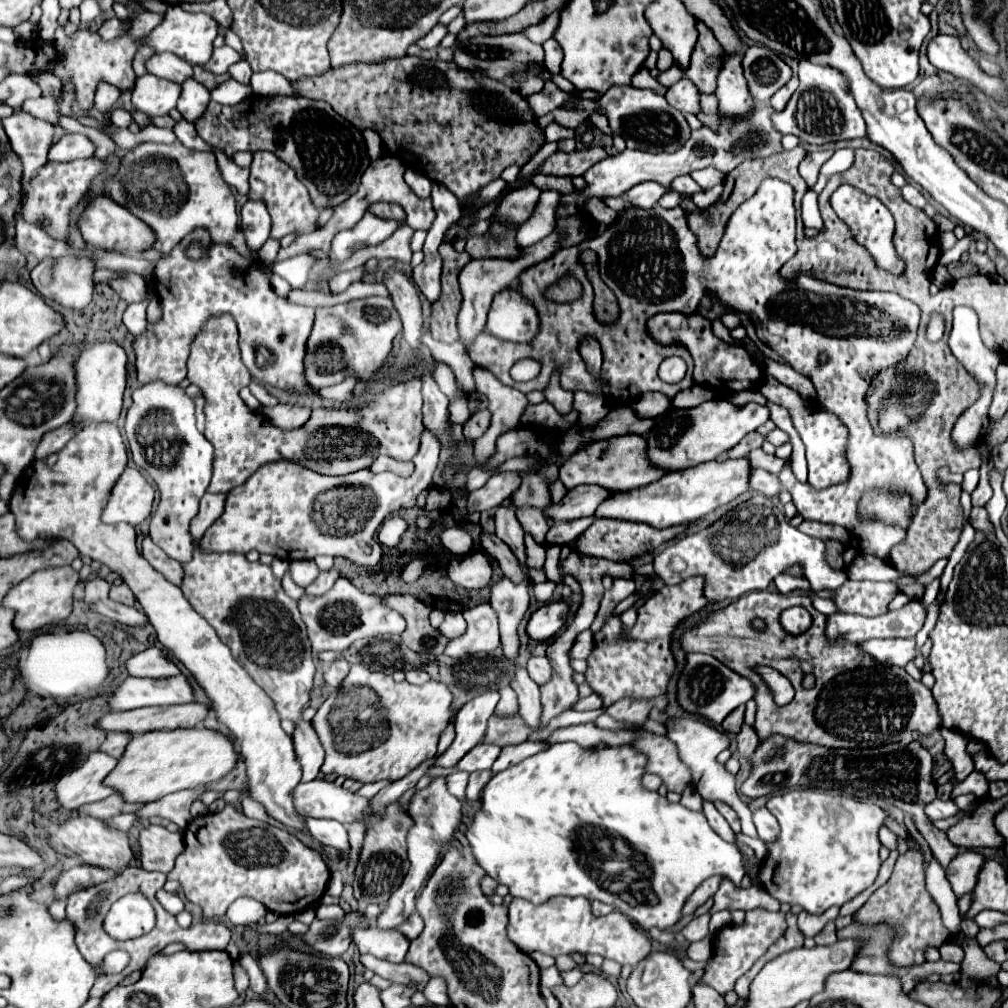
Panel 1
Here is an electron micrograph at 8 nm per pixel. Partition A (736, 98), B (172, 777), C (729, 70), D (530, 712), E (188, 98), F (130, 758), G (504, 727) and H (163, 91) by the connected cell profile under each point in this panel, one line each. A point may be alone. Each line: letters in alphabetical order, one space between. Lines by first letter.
A C
B F
D
E
G
H

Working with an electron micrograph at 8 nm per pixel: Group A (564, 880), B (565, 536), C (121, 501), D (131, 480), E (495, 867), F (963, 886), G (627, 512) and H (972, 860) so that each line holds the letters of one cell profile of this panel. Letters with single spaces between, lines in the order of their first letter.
A E
B
C D
F H
G

